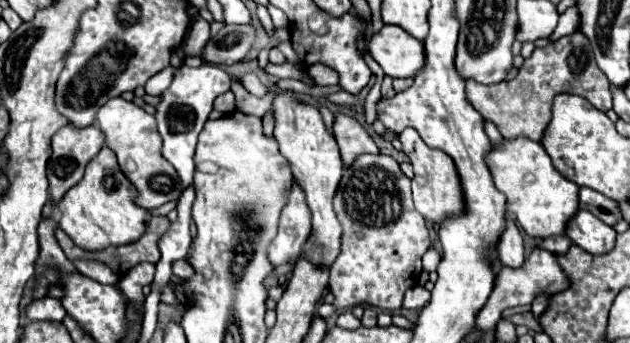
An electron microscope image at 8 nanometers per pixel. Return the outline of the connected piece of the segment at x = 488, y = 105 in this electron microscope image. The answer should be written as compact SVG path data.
M581 31L561 37L549 47L535 49L533 55L525 59L519 75L511 81L501 81L493 85L477 85L477 81L467 81L467 99L483 115L485 121L497 125L505 139L527 137L539 143L551 119L553 99L559 93L577 93L599 111L611 109L609 81L605 73L601 73L601 69L597 67L589 39Z

